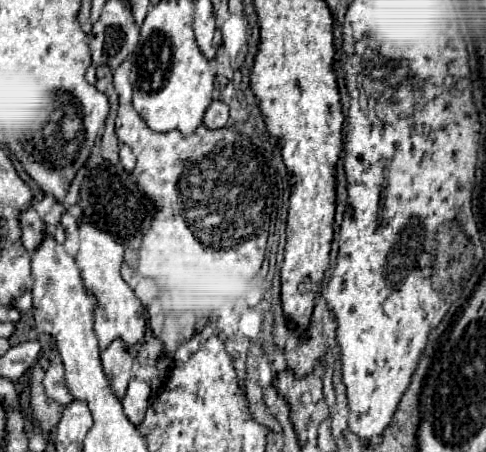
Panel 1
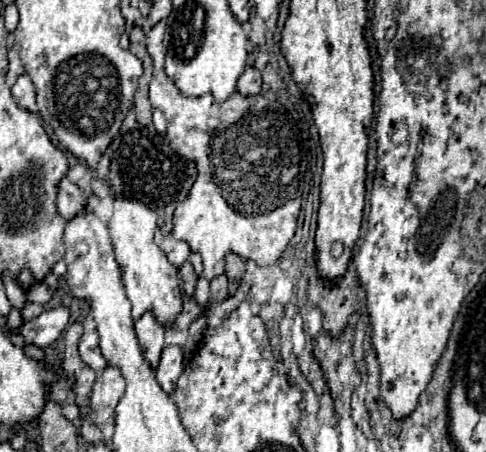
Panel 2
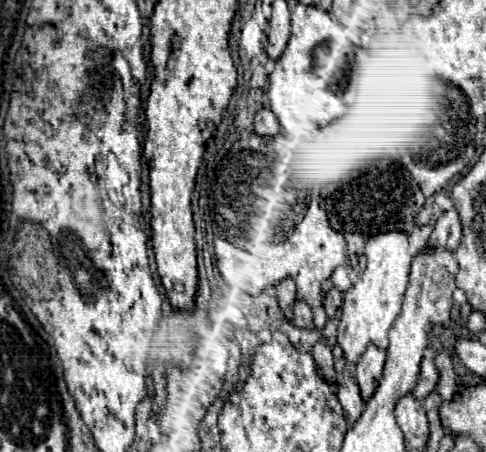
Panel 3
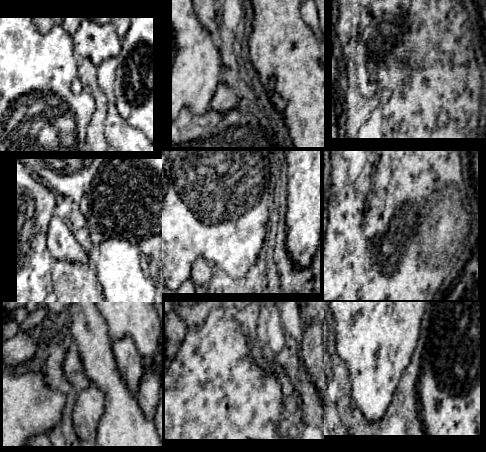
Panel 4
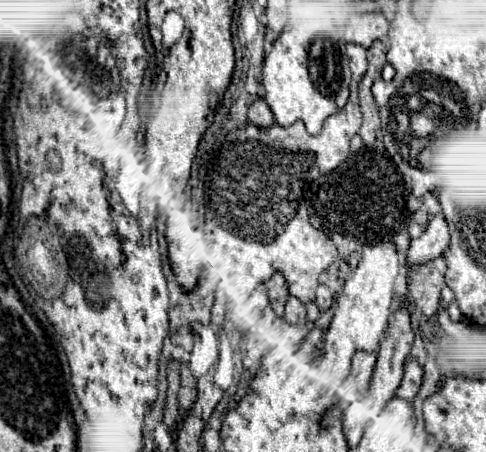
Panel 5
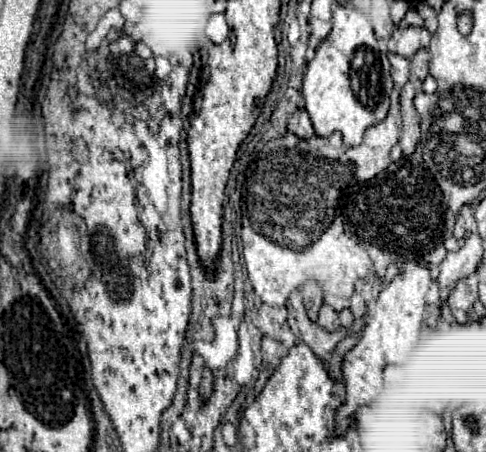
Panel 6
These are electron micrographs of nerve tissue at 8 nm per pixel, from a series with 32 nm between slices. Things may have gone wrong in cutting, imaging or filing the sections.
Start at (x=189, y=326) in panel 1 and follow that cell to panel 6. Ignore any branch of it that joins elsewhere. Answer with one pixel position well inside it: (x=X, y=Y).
(x=328, y=319)

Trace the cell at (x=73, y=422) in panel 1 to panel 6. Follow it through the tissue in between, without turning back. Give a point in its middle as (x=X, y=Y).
(x=431, y=438)

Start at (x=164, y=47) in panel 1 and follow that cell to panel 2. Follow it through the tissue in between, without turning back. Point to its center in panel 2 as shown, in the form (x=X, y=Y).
(x=204, y=53)

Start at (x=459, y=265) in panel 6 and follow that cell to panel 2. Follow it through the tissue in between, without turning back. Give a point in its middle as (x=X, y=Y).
(x=71, y=201)

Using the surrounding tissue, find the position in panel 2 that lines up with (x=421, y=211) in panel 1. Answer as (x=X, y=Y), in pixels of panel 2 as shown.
(x=454, y=178)

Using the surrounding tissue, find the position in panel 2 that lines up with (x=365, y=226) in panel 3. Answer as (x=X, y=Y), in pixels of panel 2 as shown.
(x=156, y=198)

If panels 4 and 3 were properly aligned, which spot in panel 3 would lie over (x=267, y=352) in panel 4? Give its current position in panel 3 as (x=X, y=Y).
(x=229, y=377)

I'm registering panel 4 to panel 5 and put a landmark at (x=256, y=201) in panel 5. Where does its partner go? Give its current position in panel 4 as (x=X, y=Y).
(x=219, y=182)

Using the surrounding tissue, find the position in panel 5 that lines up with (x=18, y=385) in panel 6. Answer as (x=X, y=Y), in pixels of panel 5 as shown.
(x=0, y=398)

